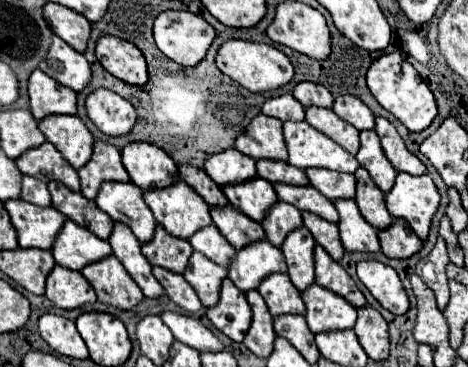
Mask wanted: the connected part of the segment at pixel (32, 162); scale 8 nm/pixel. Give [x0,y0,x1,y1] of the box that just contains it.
[16,142,80,192]

